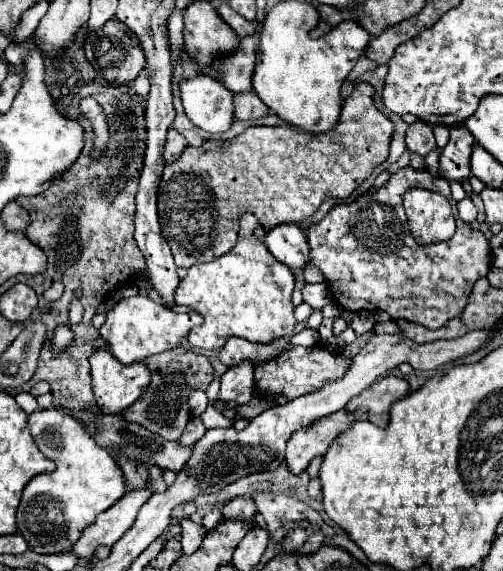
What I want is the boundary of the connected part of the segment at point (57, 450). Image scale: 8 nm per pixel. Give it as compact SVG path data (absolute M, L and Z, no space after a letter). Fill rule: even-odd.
M58 408L38 410L28 416L28 428L38 450L56 464L56 470L38 474L26 484L16 516L18 532L34 552L60 554L80 538L82 530L100 512L122 498L126 492L124 476L112 454L104 452L70 412Z

